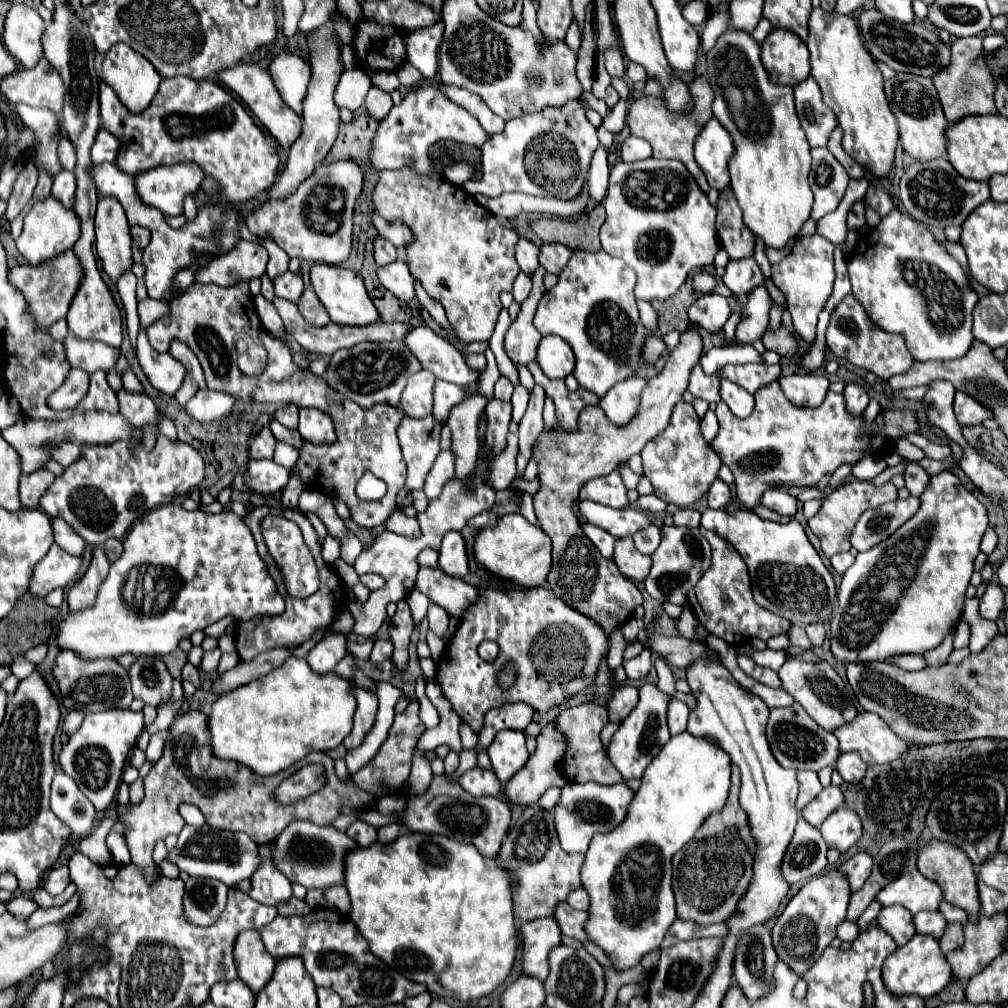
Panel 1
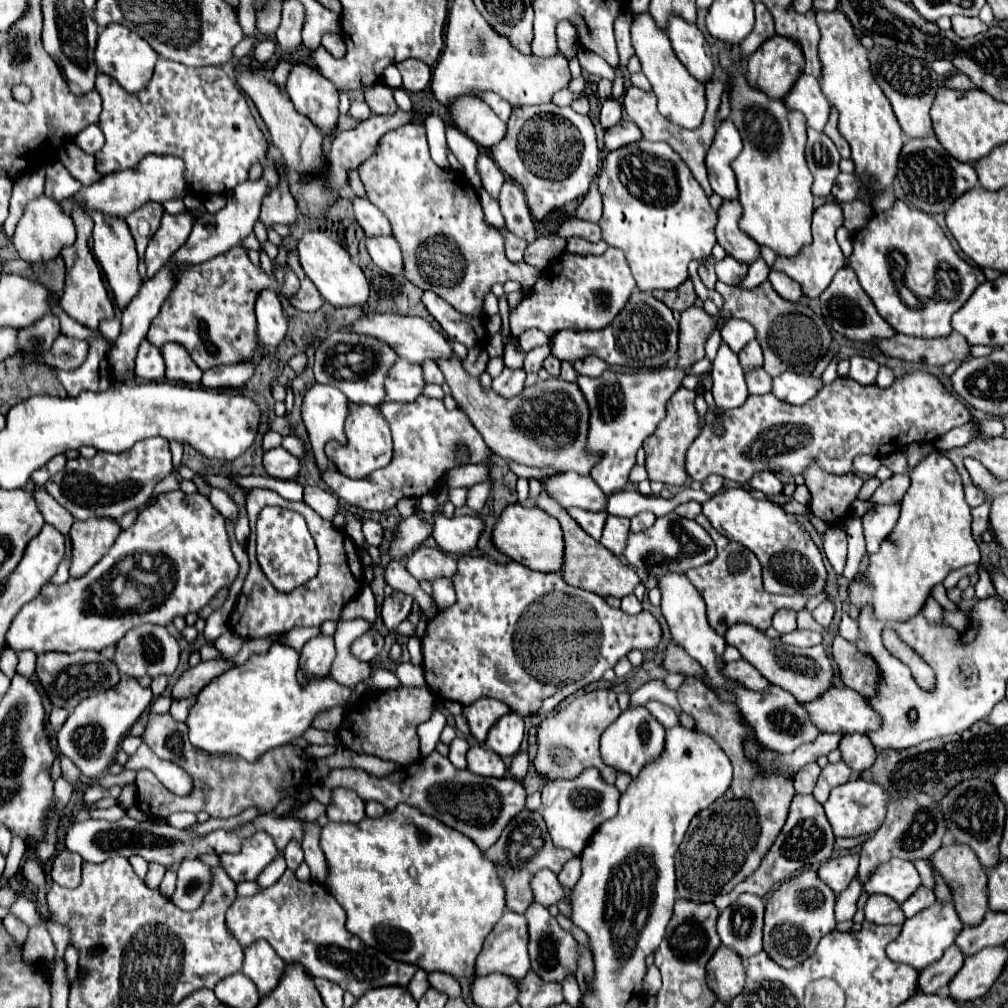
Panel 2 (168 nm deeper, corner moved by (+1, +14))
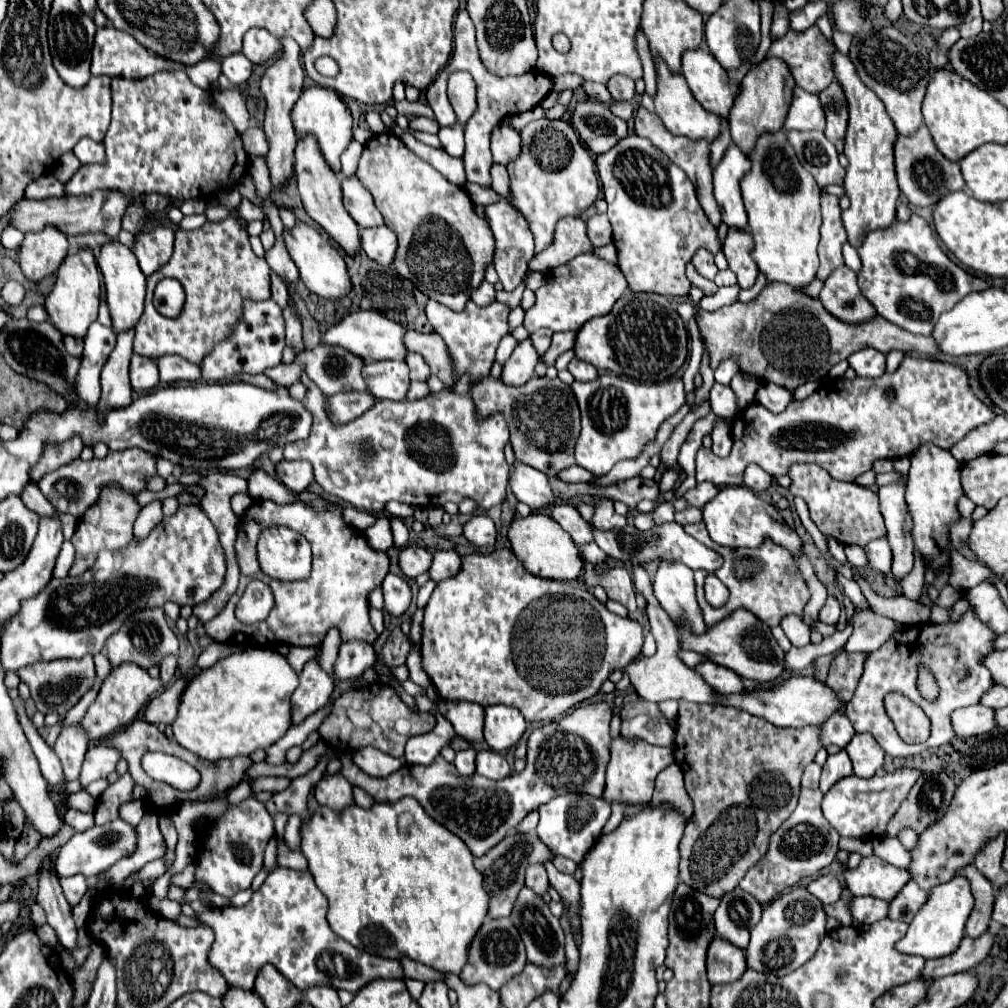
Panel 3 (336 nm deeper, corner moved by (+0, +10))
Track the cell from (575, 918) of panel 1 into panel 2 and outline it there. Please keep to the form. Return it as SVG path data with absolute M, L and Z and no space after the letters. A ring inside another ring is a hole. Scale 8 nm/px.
M550 870L536 872L530 886L532 886L532 892L534 892L534 900L540 902L542 906L558 904L562 900L562 886L560 886L556 874L550 872Z

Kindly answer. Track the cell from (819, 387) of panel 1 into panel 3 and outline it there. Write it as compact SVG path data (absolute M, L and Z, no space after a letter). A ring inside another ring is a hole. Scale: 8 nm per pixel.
M761 382L755 394L755 400L763 404L767 410L777 414L777 412L783 412L793 402L793 392L783 386L775 386L773 382Z

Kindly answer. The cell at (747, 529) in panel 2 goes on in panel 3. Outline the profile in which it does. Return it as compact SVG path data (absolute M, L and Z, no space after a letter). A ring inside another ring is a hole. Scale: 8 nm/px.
M723 486L719 488L719 494L703 506L703 522L709 530L709 536L713 542L729 548L759 548L767 538L773 540L777 546L791 552L791 556L799 556L803 550L803 542L799 534L785 524L785 520L779 516L779 510L761 500L753 490L745 486Z

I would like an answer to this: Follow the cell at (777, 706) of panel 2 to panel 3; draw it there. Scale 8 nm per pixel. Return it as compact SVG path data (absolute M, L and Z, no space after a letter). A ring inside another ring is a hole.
M633 566L633 582L635 588L647 598L647 614L649 614L649 624L651 624L651 634L655 636L657 642L657 654L651 657L640 657L633 664L629 664L625 668L625 672L631 678L631 684L635 686L637 694L643 700L649 702L663 702L663 700L689 700L689 702L707 702L707 704L719 704L721 702L721 694L713 690L713 686L707 686L707 682L703 682L703 678L699 678L699 674L695 674L695 668L689 668L683 660L679 660L679 632L675 622L665 614L665 610L659 606L659 602L653 596L653 588L651 588L651 580L645 572L645 568Z

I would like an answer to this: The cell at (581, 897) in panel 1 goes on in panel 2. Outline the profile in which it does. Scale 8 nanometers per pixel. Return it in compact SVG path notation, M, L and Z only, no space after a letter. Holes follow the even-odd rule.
M574 856L574 858L570 858L570 860L564 864L562 872L558 874L558 880L560 880L560 884L574 888L576 882L578 882L578 878L580 878L580 858Z

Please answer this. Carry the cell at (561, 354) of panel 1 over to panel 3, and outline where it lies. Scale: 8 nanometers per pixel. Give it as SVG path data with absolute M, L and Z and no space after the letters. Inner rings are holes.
M627 290L613 306L613 310L607 316L593 318L581 326L575 338L575 356L583 362L591 362L597 370L611 370L619 376L627 376L639 382L661 382L671 378L685 362L687 358L687 330L683 320L679 318L675 304L659 294L635 294Z

